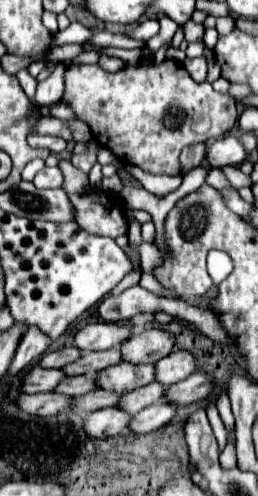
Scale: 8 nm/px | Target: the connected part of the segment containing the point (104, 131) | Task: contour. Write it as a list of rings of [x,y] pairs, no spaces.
[[[141,59],[137,69],[121,69],[107,73],[99,65],[69,65],[65,73],[63,101],[73,107],[77,117],[85,121],[103,147],[107,147],[119,161],[137,165],[147,173],[181,175],[183,167],[179,155],[183,147],[205,143],[207,139],[223,137],[237,123],[235,101],[229,95],[217,93],[211,83],[197,83],[189,77],[179,61],[165,59],[161,65],[153,65],[151,59]]]

